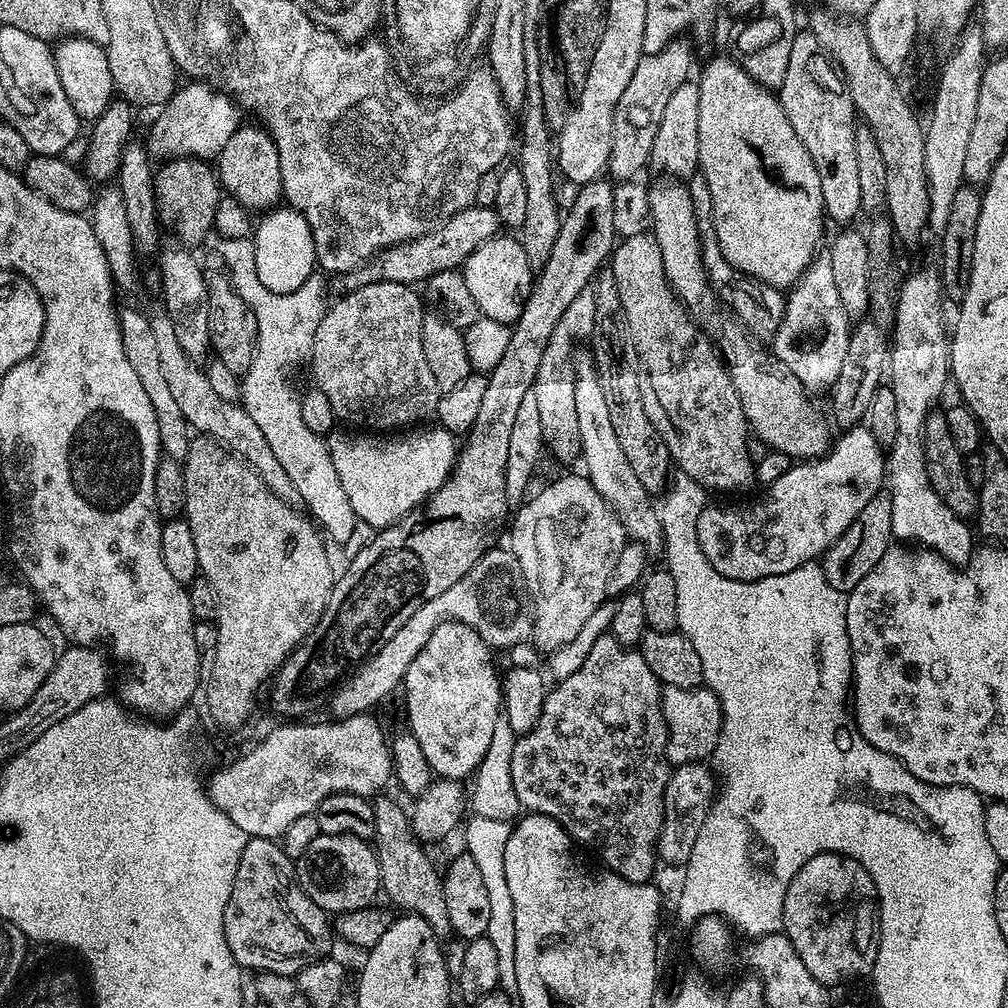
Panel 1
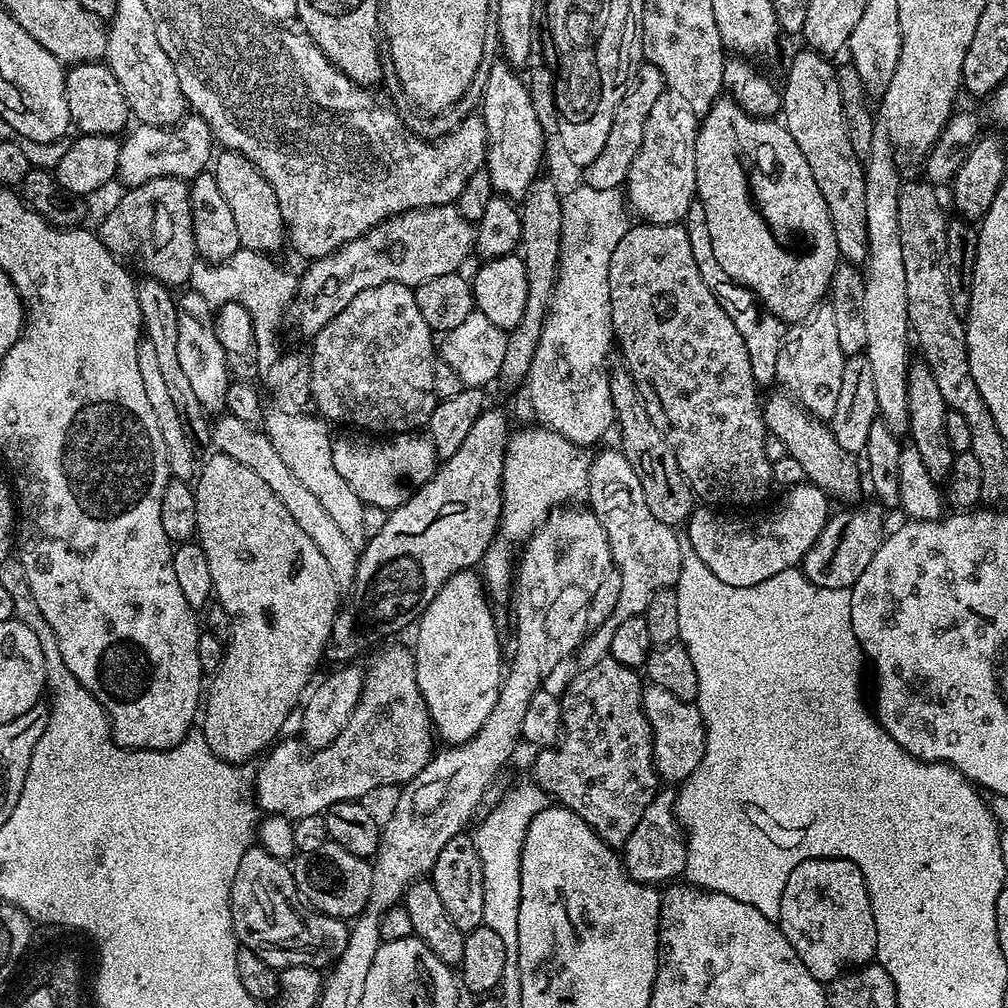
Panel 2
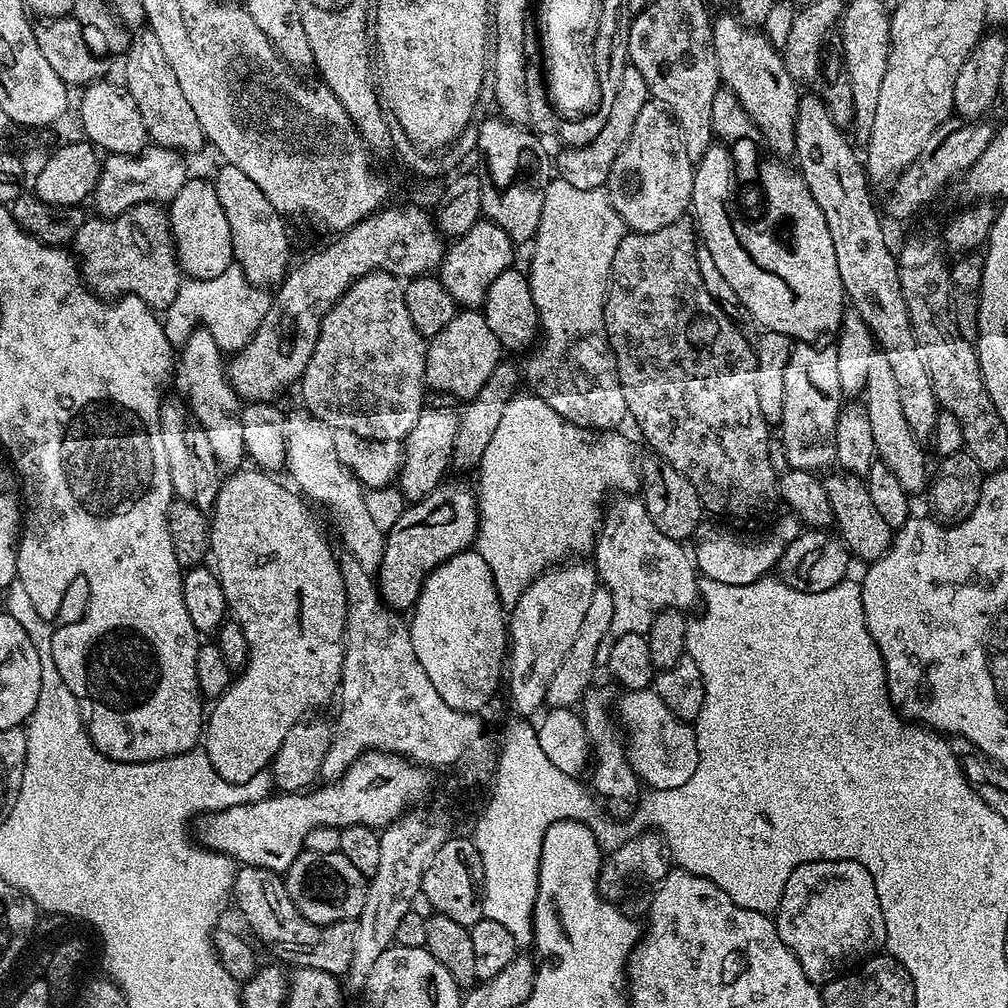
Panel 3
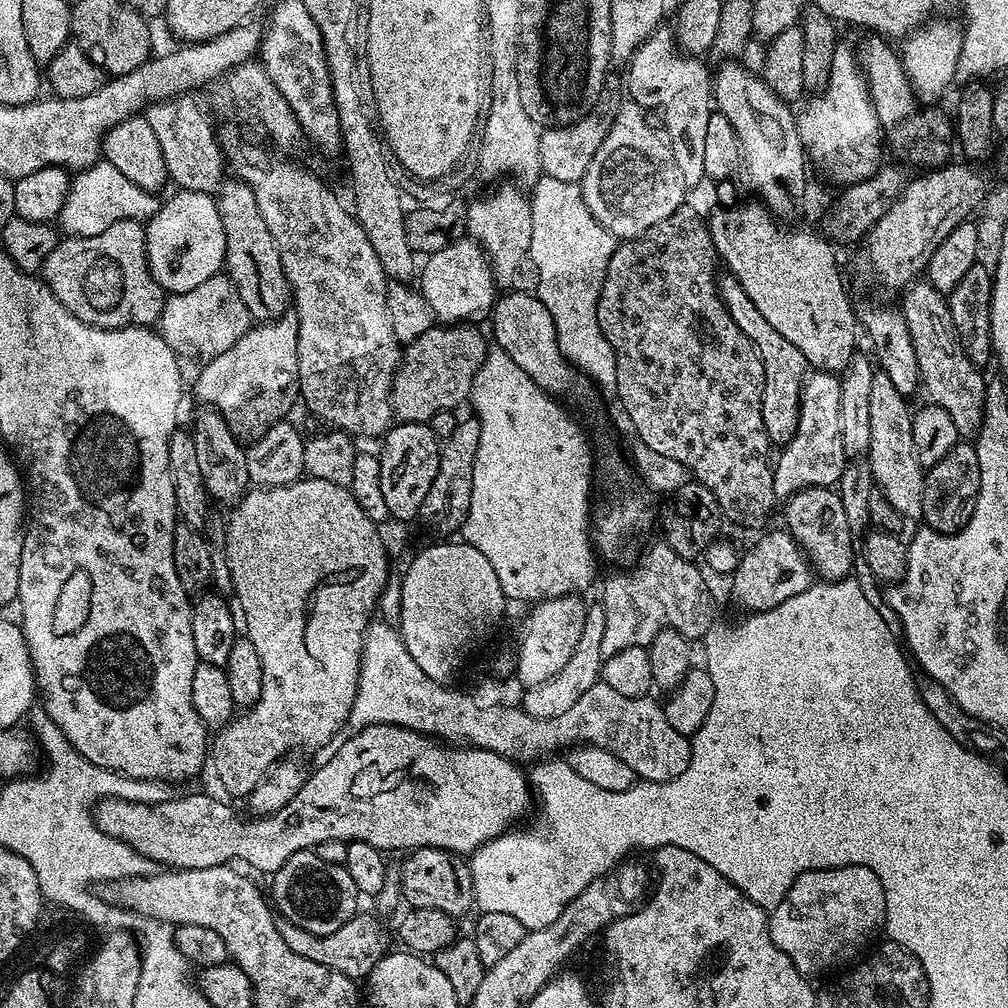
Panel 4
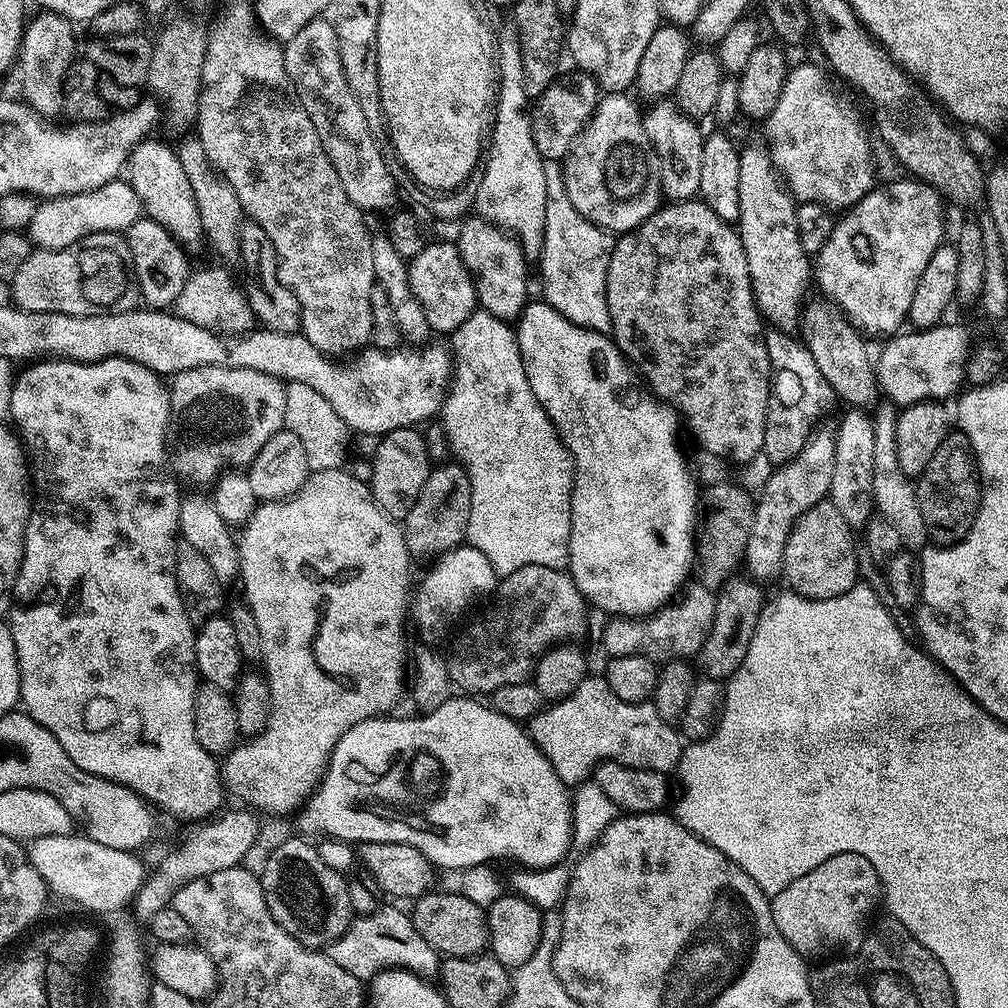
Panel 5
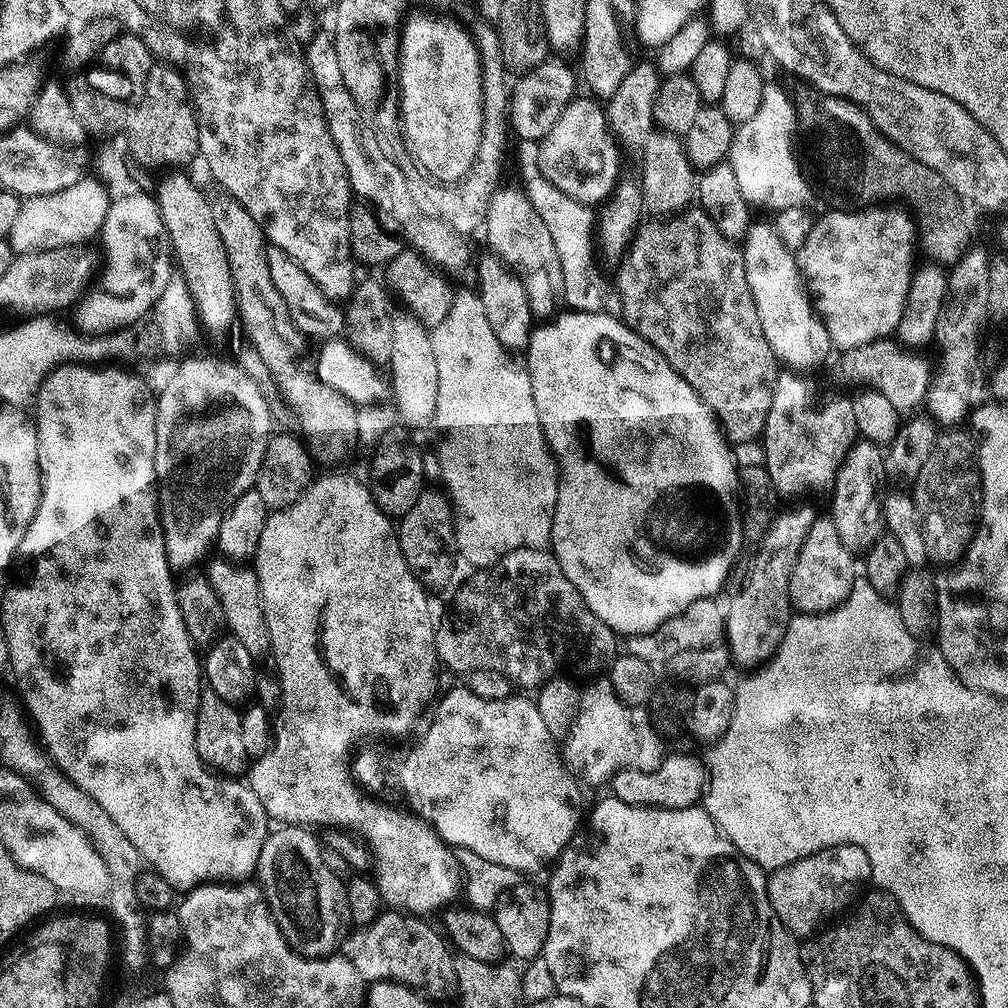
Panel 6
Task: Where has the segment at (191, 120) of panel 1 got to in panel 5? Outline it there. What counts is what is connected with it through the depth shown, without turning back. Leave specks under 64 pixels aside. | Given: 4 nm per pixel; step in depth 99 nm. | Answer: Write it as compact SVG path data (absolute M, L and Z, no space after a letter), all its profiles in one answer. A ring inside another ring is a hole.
M117 178L89 192L55 196L37 203L26 235L37 249L62 250L79 245L99 232L123 233L135 220L141 219L141 216L138 194L134 194L127 179Z

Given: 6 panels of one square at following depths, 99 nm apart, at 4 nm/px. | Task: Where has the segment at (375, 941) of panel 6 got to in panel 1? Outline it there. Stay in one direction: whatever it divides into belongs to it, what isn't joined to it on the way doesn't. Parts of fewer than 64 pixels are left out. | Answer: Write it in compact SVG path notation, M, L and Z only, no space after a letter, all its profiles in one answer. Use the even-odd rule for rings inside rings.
M254 836L246 842L242 858L238 862L238 874L234 874L234 886L230 890L230 902L226 902L224 915L224 937L241 969L254 968L257 973L277 972L295 977L301 968L325 959L332 948L334 928L329 913L308 897L296 878L296 864L284 853L276 840Z

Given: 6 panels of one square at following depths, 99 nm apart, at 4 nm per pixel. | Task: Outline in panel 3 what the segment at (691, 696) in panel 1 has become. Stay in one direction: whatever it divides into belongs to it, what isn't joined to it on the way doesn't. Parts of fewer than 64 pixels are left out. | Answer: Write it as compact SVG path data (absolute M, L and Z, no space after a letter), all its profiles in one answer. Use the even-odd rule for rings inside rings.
M643 688L642 690L638 690L637 692L625 691L623 693L624 697L620 700L620 720L618 716L618 724L622 729L623 739L626 741L626 751L628 754L628 761L630 762L630 766L636 771L636 775L640 777L641 781L649 789L657 788L658 790L674 790L674 786L682 786L686 781L690 779L692 775L694 775L694 770L698 767L698 758L700 755L698 754L698 742L696 741L696 730L695 727L689 721L679 720L675 714L666 706L666 702L662 702L662 698L658 698L658 694L654 690L649 690Z

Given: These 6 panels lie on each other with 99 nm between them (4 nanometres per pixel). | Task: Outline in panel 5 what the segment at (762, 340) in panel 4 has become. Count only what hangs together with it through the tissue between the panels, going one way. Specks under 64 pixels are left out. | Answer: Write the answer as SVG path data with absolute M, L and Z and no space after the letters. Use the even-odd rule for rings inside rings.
M772 330L764 337L770 366L772 385L766 410L766 430L762 453L772 465L779 466L799 454L817 431L816 423L828 412L834 401L832 387L822 378L822 370L814 362L810 350L799 339L791 340L791 335L780 330Z

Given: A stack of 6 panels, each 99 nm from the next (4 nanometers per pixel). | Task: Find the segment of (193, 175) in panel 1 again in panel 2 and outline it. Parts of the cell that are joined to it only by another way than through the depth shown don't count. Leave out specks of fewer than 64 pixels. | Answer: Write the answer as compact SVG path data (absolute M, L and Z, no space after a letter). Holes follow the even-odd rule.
M173 176L154 178L136 188L128 188L125 196L105 214L98 227L101 242L117 258L137 256L144 264L152 260L150 276L158 282L169 286L187 285L198 263L188 190L189 185L185 181Z

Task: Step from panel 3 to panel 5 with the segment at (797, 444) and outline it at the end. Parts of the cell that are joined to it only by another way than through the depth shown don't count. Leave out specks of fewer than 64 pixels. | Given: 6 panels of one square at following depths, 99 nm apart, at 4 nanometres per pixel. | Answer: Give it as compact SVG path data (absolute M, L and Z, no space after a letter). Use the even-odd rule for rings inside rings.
M831 431L822 432L813 435L793 460L788 460L773 471L755 501L756 514L750 528L750 538L746 542L744 558L747 567L752 567L754 571L761 572L764 576L781 575L786 542L790 538L792 527L808 510L821 503L831 493L836 438Z

